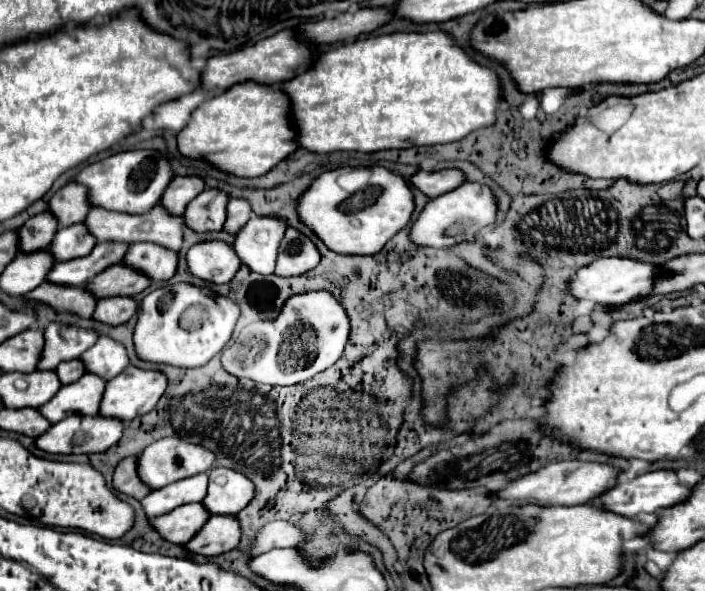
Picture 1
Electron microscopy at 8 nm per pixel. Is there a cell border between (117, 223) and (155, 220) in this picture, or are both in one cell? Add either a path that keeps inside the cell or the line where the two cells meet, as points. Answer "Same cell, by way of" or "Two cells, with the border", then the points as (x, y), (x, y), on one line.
Same cell, by way of (136, 221)

